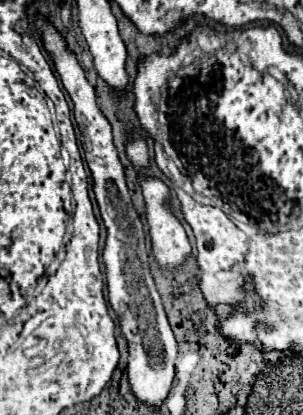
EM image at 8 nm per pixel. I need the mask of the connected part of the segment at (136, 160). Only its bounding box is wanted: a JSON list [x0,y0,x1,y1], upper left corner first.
[126,140,148,168]

